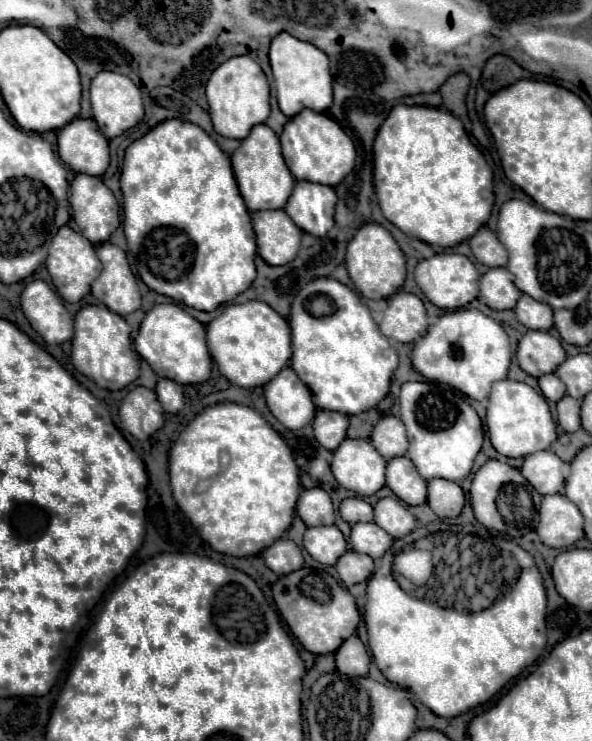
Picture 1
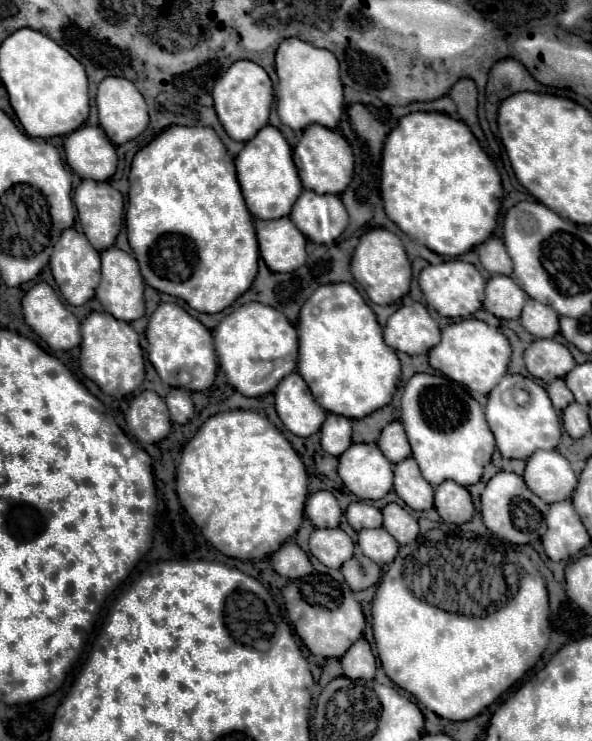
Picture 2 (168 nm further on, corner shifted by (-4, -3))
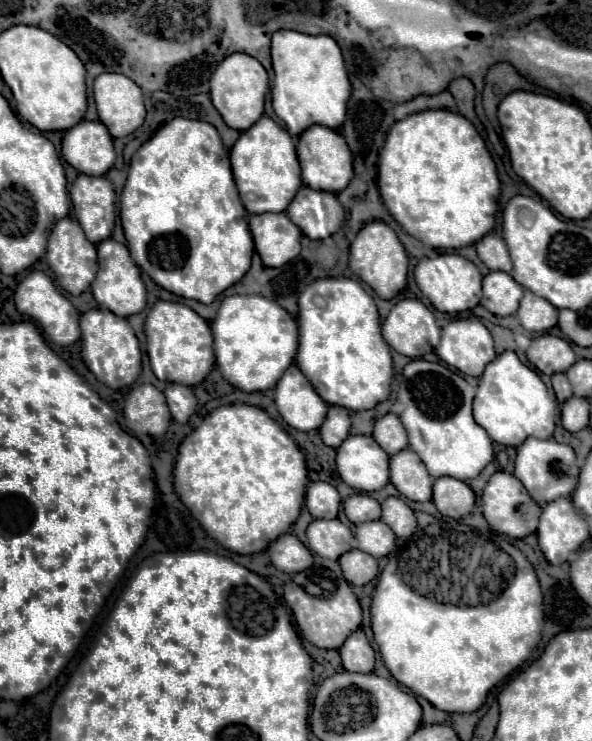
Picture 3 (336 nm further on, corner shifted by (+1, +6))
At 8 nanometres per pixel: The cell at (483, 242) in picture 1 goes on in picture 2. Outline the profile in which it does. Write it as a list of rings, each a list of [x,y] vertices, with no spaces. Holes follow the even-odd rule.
[[[489,238],[483,244],[479,244],[477,254],[479,254],[479,260],[487,272],[507,274],[507,276],[513,274],[511,256],[507,254],[507,250],[499,238]]]

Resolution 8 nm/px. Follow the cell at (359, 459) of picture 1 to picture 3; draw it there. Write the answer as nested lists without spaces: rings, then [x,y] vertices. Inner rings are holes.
[[[350,435],[338,447],[336,467],[346,485],[356,491],[378,491],[388,483],[388,455],[366,435]]]

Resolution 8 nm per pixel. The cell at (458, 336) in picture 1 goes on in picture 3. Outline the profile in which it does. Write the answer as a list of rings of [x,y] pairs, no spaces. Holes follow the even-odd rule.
[[[452,319],[442,329],[436,355],[464,375],[478,377],[496,357],[490,331],[476,319]]]

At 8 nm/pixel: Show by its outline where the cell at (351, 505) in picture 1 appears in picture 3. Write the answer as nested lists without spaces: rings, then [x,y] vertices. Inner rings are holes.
[[[358,493],[344,501],[344,513],[356,525],[364,521],[376,521],[380,519],[380,503],[370,495]]]

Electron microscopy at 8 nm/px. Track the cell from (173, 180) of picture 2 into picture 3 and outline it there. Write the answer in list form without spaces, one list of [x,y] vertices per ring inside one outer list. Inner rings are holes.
[[[176,117],[136,151],[120,197],[120,219],[136,265],[174,295],[212,303],[224,289],[240,281],[250,267],[254,241],[246,221],[248,213],[238,197],[228,151],[210,123]]]

